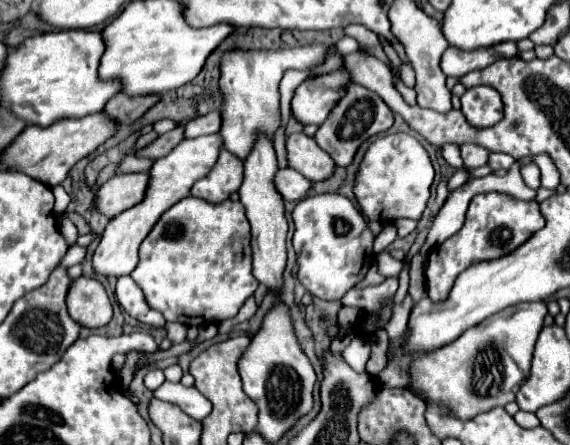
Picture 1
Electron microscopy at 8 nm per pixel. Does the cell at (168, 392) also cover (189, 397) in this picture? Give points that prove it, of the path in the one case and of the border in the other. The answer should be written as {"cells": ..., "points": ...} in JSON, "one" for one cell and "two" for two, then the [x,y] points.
{"cells":"one","points":[[178,394]]}

